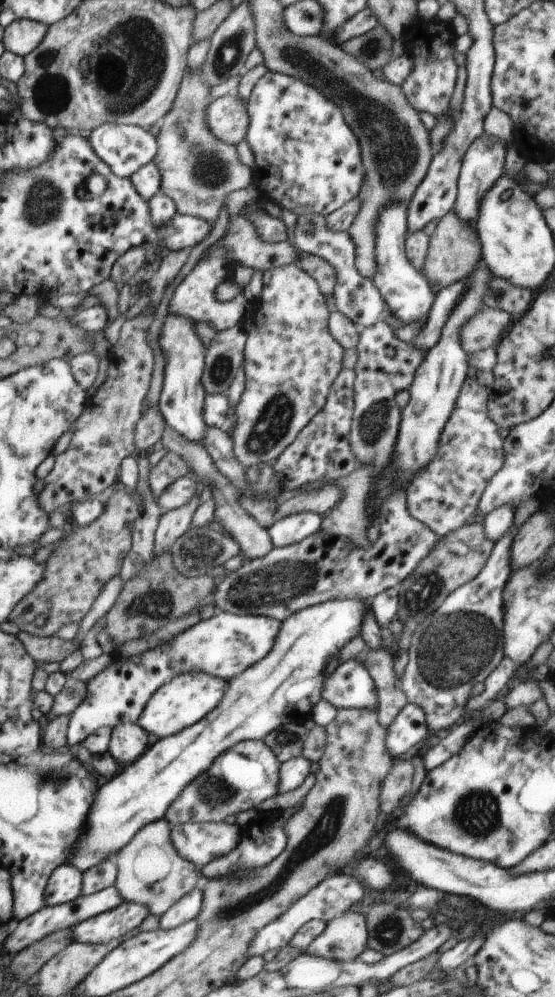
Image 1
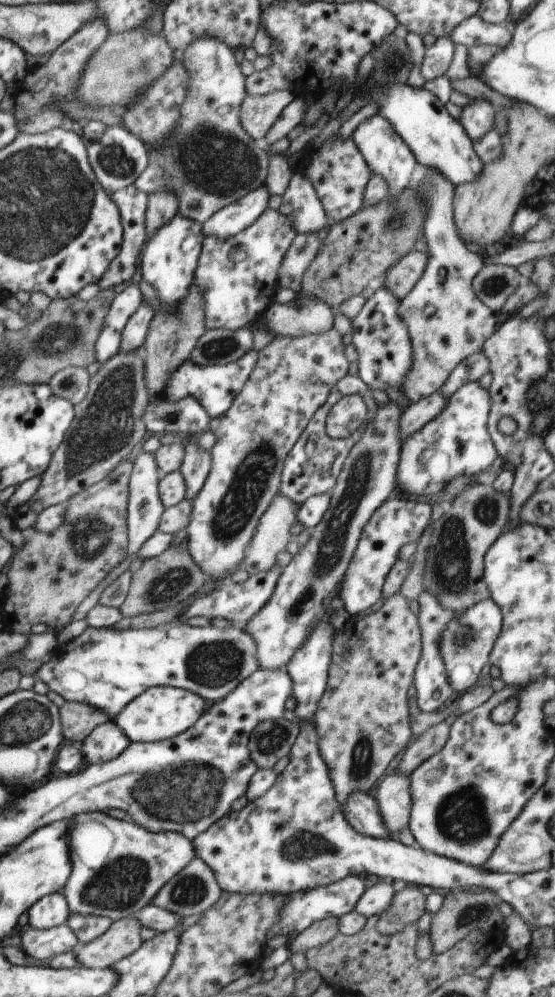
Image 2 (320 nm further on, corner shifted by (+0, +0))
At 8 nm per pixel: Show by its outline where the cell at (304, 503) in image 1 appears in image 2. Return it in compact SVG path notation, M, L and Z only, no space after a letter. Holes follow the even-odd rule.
M438 390L430 396L412 403L401 416L399 433L401 442L413 432L420 430L427 422L434 420L447 406L445 394Z

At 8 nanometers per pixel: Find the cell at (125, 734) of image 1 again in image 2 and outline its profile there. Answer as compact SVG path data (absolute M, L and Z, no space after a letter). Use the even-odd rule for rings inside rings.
M108 720L94 728L79 747L84 760L91 765L116 758L130 743L131 740L120 727L112 720Z

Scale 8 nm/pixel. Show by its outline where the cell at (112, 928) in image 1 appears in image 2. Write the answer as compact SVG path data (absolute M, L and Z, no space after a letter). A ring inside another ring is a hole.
M67 923L49 929L26 927L21 932L22 950L38 962L78 948L78 939Z

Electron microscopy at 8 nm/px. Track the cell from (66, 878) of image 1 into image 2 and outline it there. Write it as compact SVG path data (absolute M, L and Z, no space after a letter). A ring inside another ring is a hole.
M52 893L42 897L28 910L28 927L32 929L49 929L67 922L71 912L65 896L61 893Z

